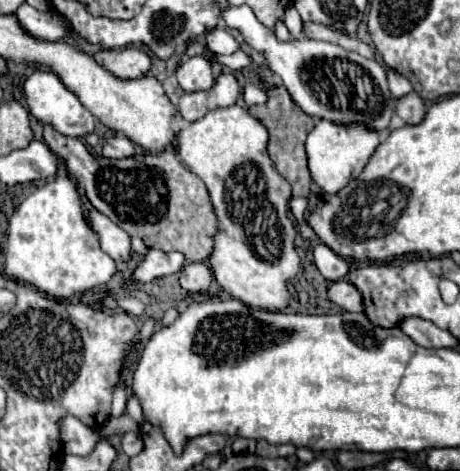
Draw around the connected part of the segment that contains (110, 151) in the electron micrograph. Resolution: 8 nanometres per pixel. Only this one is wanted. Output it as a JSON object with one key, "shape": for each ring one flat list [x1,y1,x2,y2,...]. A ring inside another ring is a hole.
{"shape":[[115,133,113,137,107,137,103,143,103,157,111,157,111,159,121,159,121,157,131,157,135,153,133,143,123,135,123,133]]}

